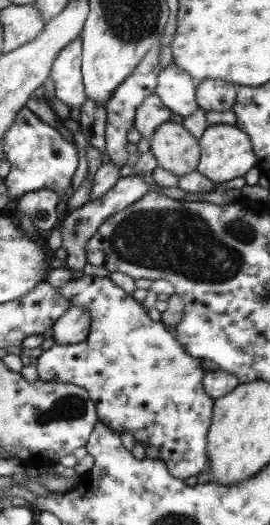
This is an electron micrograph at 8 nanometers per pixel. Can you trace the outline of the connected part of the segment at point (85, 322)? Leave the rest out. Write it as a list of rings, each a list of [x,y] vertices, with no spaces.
[[[72,305],[51,325],[51,338],[54,340],[55,347],[80,344],[86,339],[89,327],[88,311]]]

